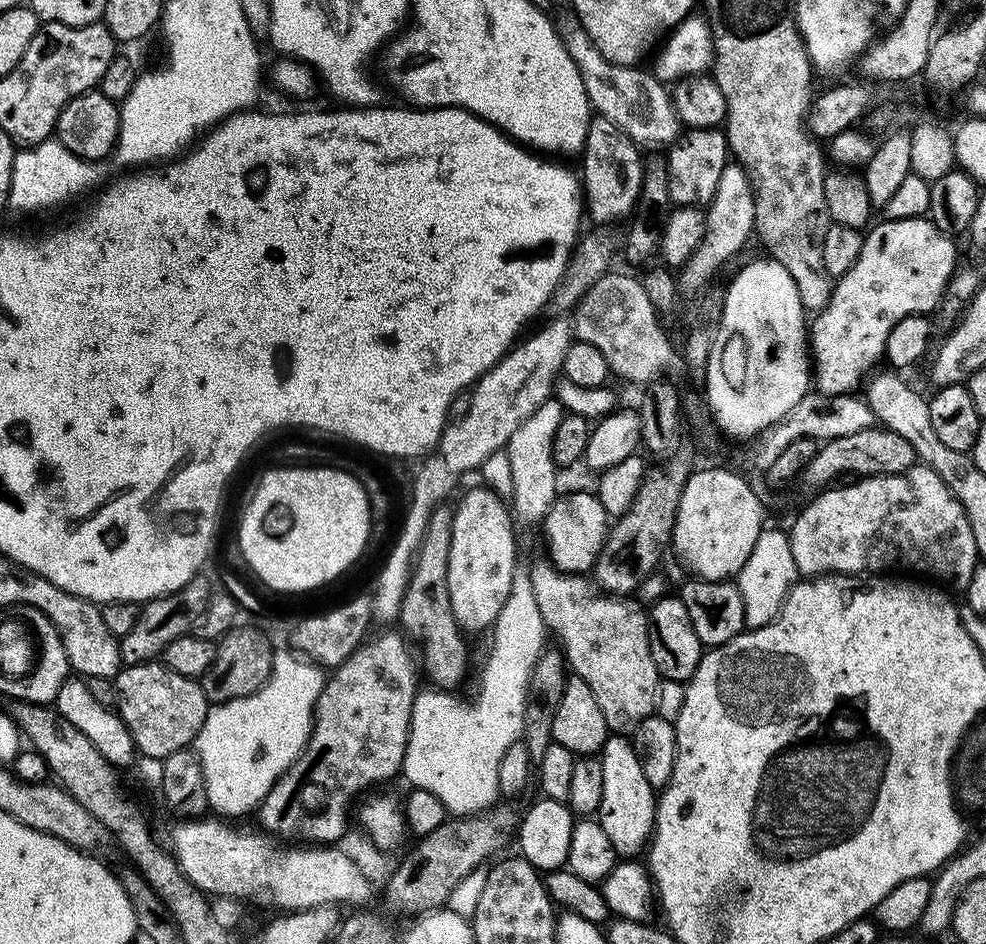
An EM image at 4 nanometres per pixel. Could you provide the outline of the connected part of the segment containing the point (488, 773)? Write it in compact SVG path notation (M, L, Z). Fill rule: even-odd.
M517 563L506 606L502 606L490 635L492 649L480 668L480 681L476 684L476 697L473 700L459 700L452 696L456 694L448 690L432 690L436 692L421 691L412 704L412 728L408 731L403 779L408 779L412 788L430 790L430 794L437 796L453 817L475 816L477 812L483 812L497 803L500 796L498 766L502 762L502 754L506 754L512 743L524 734L524 705L528 702L528 683L538 658L546 651L546 629L542 614L538 614L538 602L534 602L534 586L530 582L527 563Z

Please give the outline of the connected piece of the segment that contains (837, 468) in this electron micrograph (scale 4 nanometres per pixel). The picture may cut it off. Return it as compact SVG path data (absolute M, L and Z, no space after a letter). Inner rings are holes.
M873 426L845 436L835 436L833 440L823 441L805 466L802 480L805 480L810 487L816 488L812 490L820 490L839 481L848 473L852 473L856 478L889 476L890 474L902 474L917 463L914 446L910 446L910 442L906 442L906 438L894 434L894 430L889 428Z

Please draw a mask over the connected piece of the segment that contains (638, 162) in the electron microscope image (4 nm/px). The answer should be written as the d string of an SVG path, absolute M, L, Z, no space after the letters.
M593 115L588 121L586 142L579 157L581 168L578 176L582 181L582 196L586 201L586 216L593 220L596 226L612 226L615 220L628 216L632 207L637 207L640 191L644 181L645 157L639 144L635 144L629 136L610 118Z

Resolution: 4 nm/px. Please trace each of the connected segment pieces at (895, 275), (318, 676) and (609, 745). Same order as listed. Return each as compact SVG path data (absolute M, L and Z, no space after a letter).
M915 216L881 221L867 229L858 262L835 281L828 305L815 313L816 321L810 324L814 388L825 398L848 396L856 387L859 389L877 367L875 364L885 359L890 330L902 318L931 313L932 296L940 301L945 299L948 283L958 268L957 241L938 230L931 220Z
M277 651L273 655L272 677L257 692L246 698L209 707L206 722L196 736L194 751L200 757L200 765L206 778L208 807L221 817L236 818L232 816L240 816L251 808L252 811L259 809L274 782L295 762L308 743L316 703L324 688L326 676L311 660L288 652Z
M620 734L609 735L602 751L599 753L602 766L603 785L602 800L598 819L602 830L610 837L610 846L614 846L617 857L636 858L647 849L656 822L657 793L646 782L642 774L640 753L631 739Z

